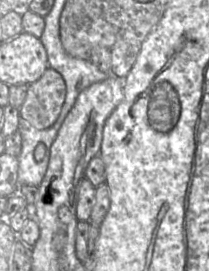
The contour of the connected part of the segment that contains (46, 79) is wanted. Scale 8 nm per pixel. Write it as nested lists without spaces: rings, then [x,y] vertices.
[[[47,68],[37,81],[28,85],[25,100],[19,107],[20,118],[34,128],[49,128],[59,117],[65,97],[63,77],[56,70]]]

